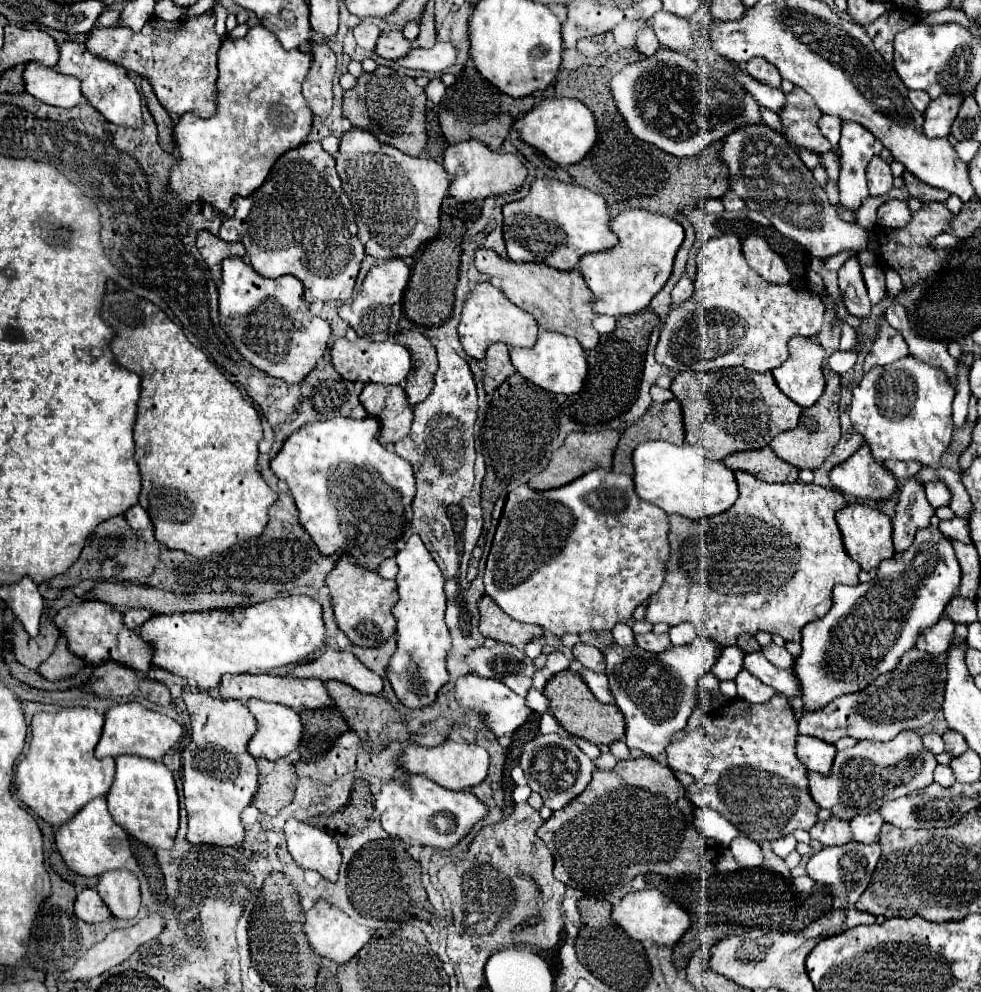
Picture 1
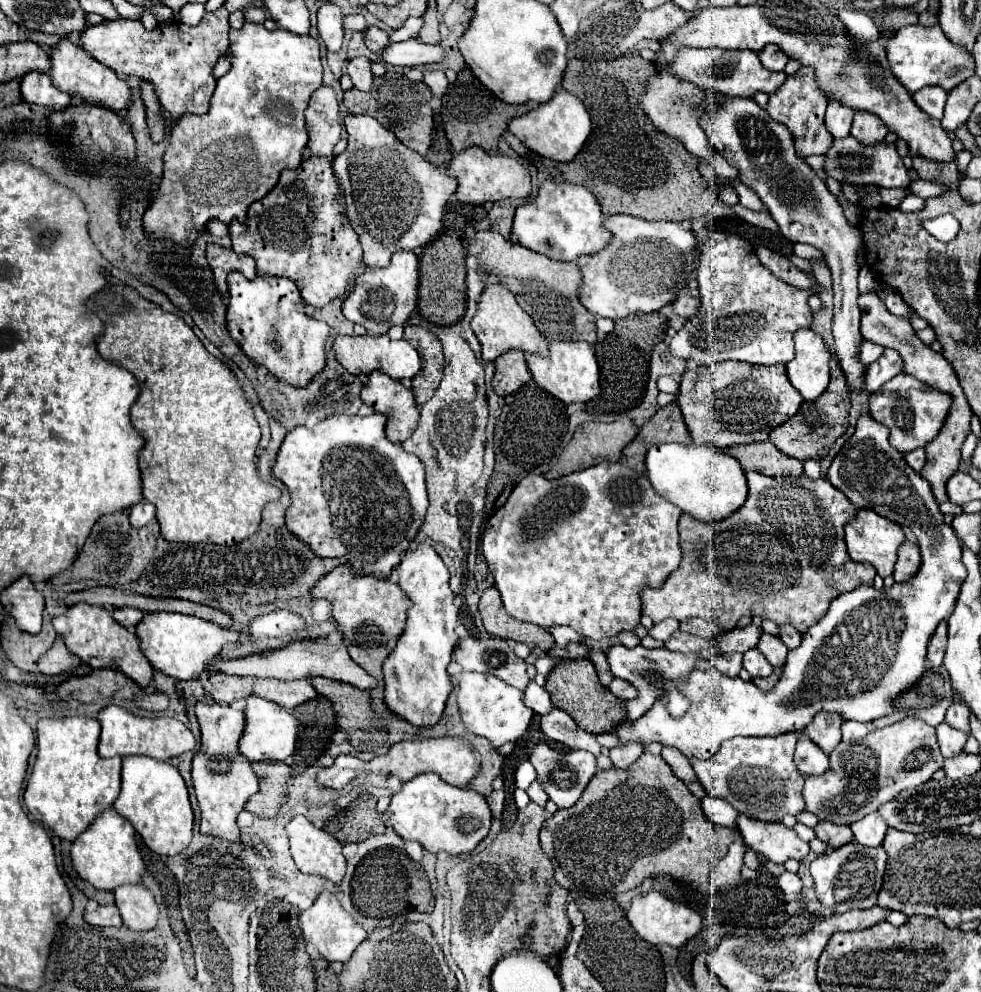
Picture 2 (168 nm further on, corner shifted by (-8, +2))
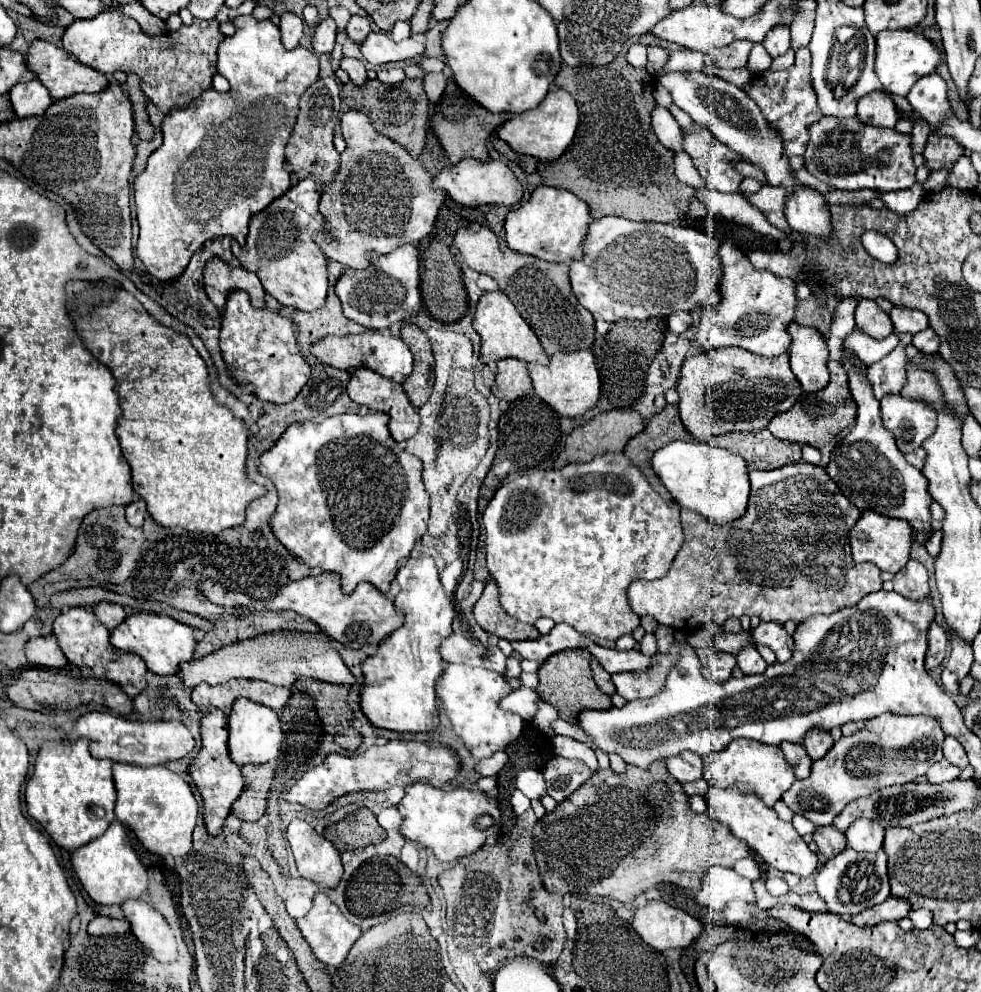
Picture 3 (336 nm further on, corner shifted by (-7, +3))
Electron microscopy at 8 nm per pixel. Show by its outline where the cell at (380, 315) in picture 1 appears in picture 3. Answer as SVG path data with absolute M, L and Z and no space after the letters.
M403 245L387 255L373 255L373 267L365 271L347 269L335 285L343 315L367 329L387 329L393 323L415 317L421 309L419 295L419 251L415 245Z

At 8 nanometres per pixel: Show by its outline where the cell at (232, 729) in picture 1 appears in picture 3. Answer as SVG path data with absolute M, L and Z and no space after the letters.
M219 709L211 711L201 719L201 739L203 739L203 747L201 747L199 755L195 757L195 761L191 763L189 775L195 781L201 797L203 797L205 827L207 827L209 835L219 835L223 831L223 823L225 823L227 815L231 813L231 805L241 795L243 785L245 785L241 767L237 763L233 763L233 759L229 757L229 747L227 747L229 729L227 729L227 715L223 711L219 711Z

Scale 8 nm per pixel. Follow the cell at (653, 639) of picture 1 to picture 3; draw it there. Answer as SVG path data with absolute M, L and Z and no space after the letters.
M723 631L723 633L717 633L717 635L713 637L713 647L715 647L717 651L725 651L725 653L731 653L731 655L737 655L743 645L755 645L755 643L751 641L751 637L749 637L747 631L741 631L741 633L737 633L737 635Z

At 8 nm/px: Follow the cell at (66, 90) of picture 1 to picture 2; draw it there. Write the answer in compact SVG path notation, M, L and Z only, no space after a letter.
M30 72L26 76L22 76L20 80L20 92L24 102L28 104L40 104L52 110L62 110L66 106L70 106L72 96L60 92L48 74L44 72Z

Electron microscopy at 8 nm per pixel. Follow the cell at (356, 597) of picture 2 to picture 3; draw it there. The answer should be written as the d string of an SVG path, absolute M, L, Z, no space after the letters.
M321 573L317 577L305 577L299 581L293 581L289 585L285 585L283 589L279 589L279 593L275 597L271 597L265 603L253 601L243 593L233 593L223 589L221 585L217 585L215 581L203 581L203 591L205 595L217 603L223 605L227 611L231 613L239 613L241 607L247 609L273 609L273 611L295 611L311 621L315 621L331 639L343 643L345 647L351 649L361 649L369 643L381 643L385 637L389 637L395 629L399 629L403 625L403 613L395 609L393 601L385 595L379 593L379 589L375 589L375 585L371 583L359 583L355 587L353 593L345 595L341 591L341 577L339 573Z

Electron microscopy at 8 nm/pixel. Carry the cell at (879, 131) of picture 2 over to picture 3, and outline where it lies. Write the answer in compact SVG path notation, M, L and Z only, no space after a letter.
M873 91L859 99L857 103L859 121L865 125L879 125L879 127L895 127L899 115L895 111L895 103L889 93Z

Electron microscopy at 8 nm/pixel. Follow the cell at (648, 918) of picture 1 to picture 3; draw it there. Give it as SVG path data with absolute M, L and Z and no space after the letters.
M649 901L645 907L637 907L631 925L657 951L689 947L703 931L695 917L665 901Z

